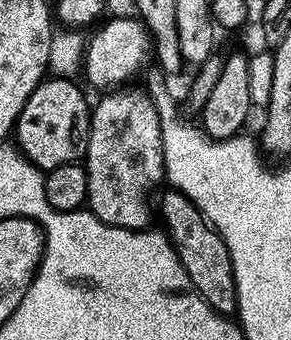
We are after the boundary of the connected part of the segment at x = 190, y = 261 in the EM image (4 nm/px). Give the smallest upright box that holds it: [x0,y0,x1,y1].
[157,190,239,317]

